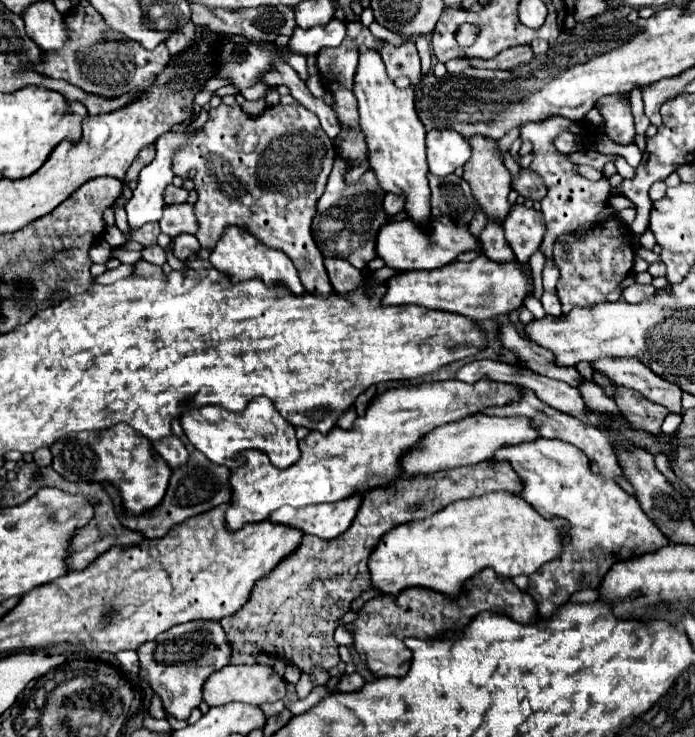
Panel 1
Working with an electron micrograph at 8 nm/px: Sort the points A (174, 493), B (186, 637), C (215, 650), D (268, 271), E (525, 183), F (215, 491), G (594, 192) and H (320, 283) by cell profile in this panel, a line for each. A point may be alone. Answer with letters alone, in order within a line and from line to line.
A F
B C
D
E
G
H

